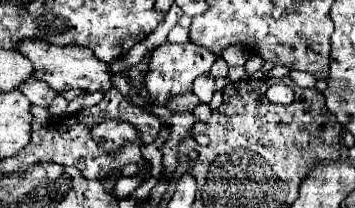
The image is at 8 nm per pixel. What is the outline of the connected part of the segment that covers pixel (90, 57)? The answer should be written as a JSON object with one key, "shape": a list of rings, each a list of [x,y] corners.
{"shape":[[[25,39],[19,41],[17,51],[23,53],[33,63],[33,75],[45,83],[49,83],[51,89],[57,93],[67,89],[85,89],[85,91],[107,91],[111,87],[111,71],[105,63],[97,61],[97,57],[91,53],[91,49],[83,49],[79,45],[65,45],[57,47],[47,41],[39,39]]]}

